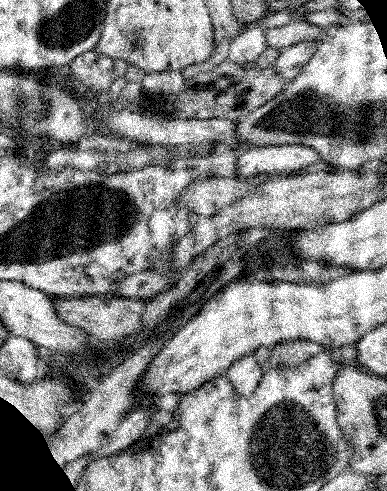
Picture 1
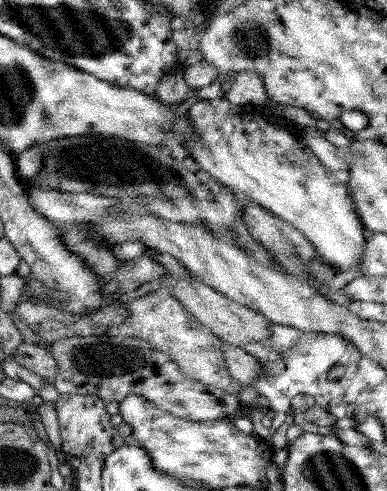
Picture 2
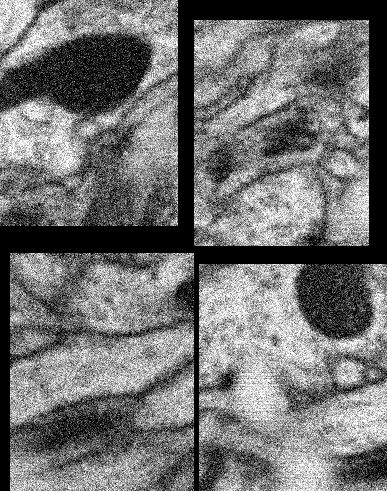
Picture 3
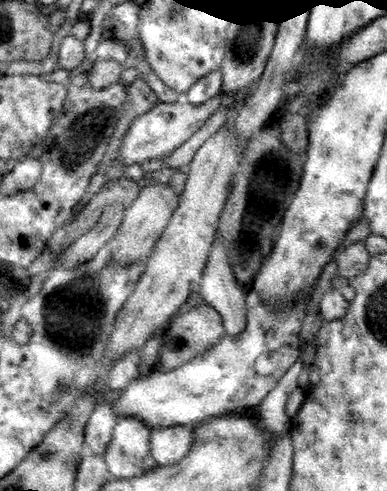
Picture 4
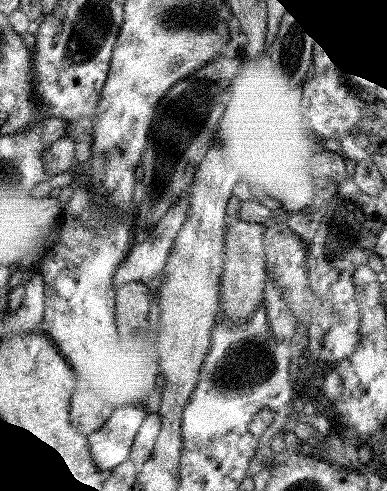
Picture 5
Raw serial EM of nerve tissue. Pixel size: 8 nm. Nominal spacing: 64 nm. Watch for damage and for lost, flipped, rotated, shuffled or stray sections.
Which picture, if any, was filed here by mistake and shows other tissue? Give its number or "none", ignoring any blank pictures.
none

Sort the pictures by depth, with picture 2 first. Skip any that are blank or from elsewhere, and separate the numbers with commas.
2, 5, 4, 3, 1

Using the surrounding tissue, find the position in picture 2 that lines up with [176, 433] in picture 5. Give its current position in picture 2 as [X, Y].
[357, 336]

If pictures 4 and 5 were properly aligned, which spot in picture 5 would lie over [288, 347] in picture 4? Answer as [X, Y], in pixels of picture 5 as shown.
[58, 264]

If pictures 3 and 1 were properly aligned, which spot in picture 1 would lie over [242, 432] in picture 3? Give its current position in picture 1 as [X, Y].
[122, 396]

